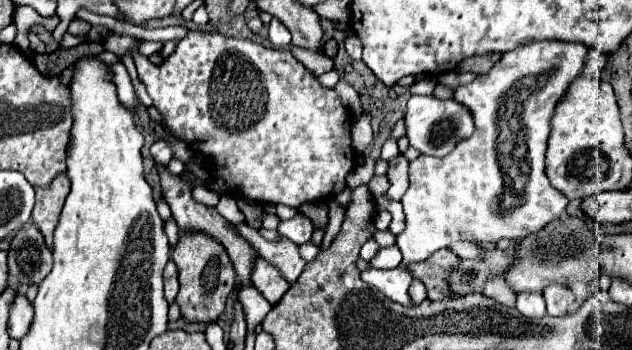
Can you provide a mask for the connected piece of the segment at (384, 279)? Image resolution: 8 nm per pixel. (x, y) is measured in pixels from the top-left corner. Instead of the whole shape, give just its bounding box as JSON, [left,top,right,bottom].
[361,267,411,305]

